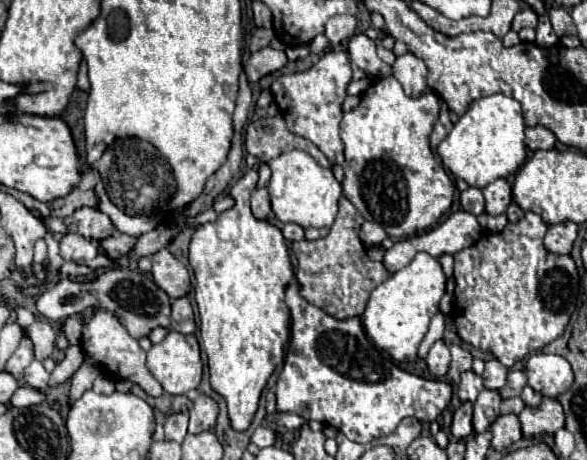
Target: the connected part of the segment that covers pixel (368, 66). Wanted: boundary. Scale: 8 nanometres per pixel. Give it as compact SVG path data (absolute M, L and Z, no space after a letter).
M354 34L348 42L348 52L350 52L350 60L358 68L362 68L370 78L392 74L392 68L376 56L376 44L366 34Z

